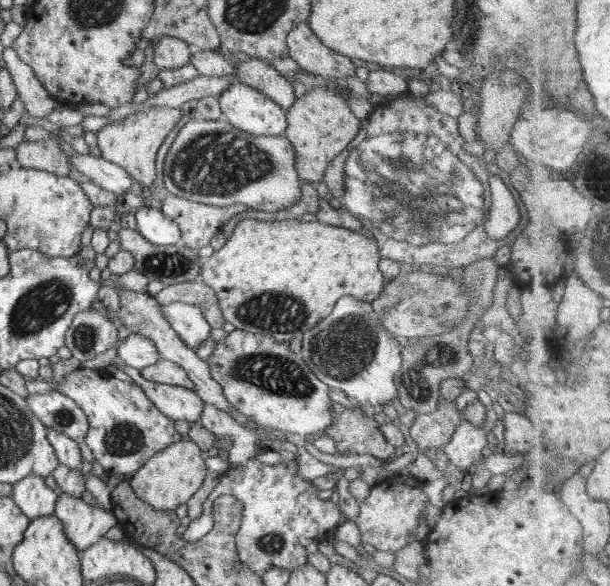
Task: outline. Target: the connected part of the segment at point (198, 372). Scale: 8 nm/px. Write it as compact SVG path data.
M116 287L115 290L120 298L120 310L117 310L116 314L124 326L132 333L138 333L149 338L154 346L156 346L156 349L158 349L160 359L178 364L188 374L188 378L194 382L194 392L200 396L204 404L213 404L218 410L231 414L230 402L224 397L220 384L216 383L212 379L212 376L210 376L207 362L200 360L194 350L185 346L184 341L166 320L157 299L151 297L146 291L137 293L130 289L123 289L122 287Z

